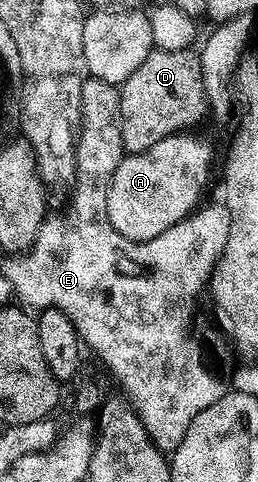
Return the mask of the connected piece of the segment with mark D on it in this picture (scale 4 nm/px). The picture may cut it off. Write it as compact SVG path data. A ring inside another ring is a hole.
M154 50L149 57L120 85L121 97L121 137L126 153L146 152L155 142L163 142L163 138L178 135L188 124L193 124L203 112L203 93L201 91L201 74L196 59L188 56L188 51L165 52Z

